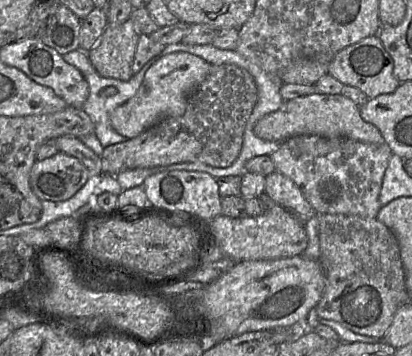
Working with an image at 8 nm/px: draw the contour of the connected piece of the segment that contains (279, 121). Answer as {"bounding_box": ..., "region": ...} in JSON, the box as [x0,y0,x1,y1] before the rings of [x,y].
{"bounding_box":[254,92,385,144],"region":[[[316,92],[284,102],[278,111],[264,116],[255,125],[254,133],[260,139],[276,143],[296,135],[313,134],[327,138],[343,136],[365,143],[383,144],[385,140],[380,131],[361,117],[359,109],[343,94]]]}

